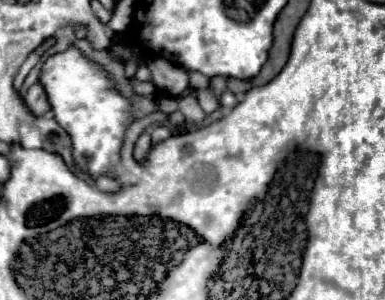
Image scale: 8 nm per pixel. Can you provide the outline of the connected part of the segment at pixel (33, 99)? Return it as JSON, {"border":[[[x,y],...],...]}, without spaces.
{"border":[[[33,84],[27,94],[23,96],[27,108],[31,110],[31,114],[35,116],[43,116],[45,112],[49,112],[49,102],[47,102],[47,96],[43,92],[43,86],[41,84]]]}

